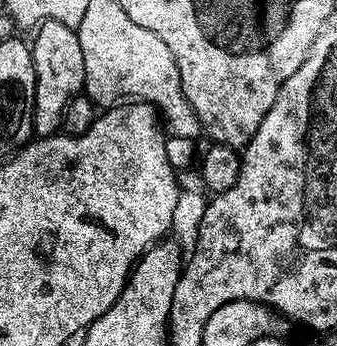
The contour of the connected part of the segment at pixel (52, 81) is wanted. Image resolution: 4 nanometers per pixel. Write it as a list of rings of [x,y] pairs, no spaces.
[[[43,22],[38,25],[35,40],[31,44],[33,64],[37,74],[35,87],[35,136],[42,138],[54,136],[63,127],[63,115],[69,102],[84,91],[85,54],[81,54],[81,42],[76,29],[67,28],[63,24]]]

